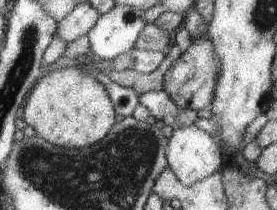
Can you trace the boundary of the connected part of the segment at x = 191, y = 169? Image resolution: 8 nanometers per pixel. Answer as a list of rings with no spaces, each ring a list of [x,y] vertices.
[[[192,125],[173,131],[167,161],[177,179],[192,186],[216,174],[225,155],[226,149],[216,136]]]

